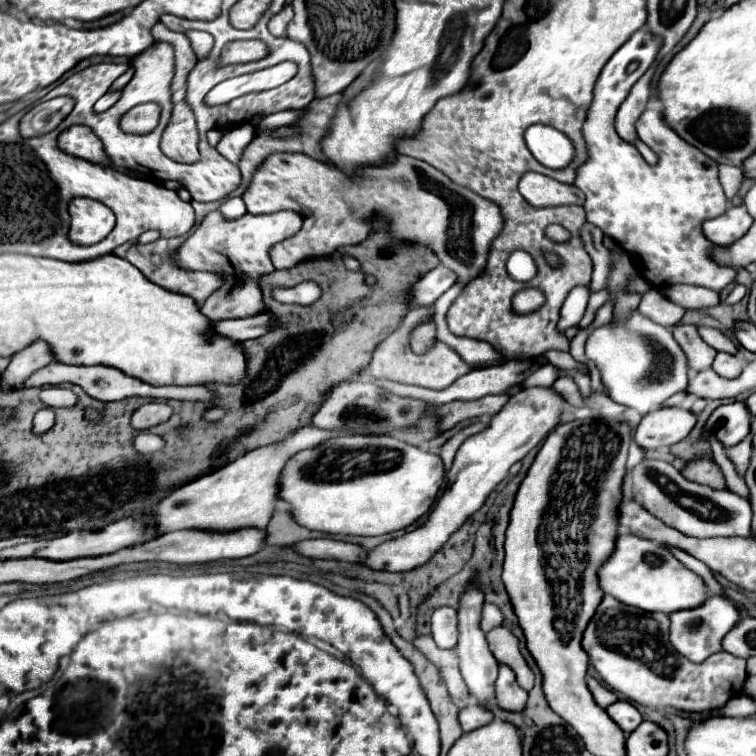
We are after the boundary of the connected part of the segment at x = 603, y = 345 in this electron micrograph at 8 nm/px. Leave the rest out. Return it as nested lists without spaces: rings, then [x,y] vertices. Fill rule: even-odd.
[[[638,310],[626,318],[612,316],[610,324],[594,328],[586,340],[586,358],[600,370],[600,382],[608,398],[638,412],[660,408],[666,398],[686,390],[688,384],[686,356],[672,332],[642,316]]]

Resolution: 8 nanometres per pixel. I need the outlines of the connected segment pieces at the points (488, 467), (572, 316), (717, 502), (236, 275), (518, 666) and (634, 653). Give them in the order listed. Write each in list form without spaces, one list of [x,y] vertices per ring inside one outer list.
[[[522,388],[518,394],[514,394],[508,404],[492,418],[492,424],[488,428],[470,436],[460,446],[454,464],[448,470],[446,490],[434,502],[426,522],[420,528],[406,532],[404,536],[382,542],[380,546],[368,550],[362,564],[370,570],[410,572],[430,562],[430,558],[434,558],[434,554],[450,540],[450,534],[460,530],[466,518],[470,518],[482,508],[490,492],[494,492],[494,488],[506,478],[510,466],[522,460],[534,446],[538,446],[548,436],[548,432],[560,420],[562,404],[564,400],[554,394],[552,388]]]
[[[574,286],[574,290],[570,290],[564,306],[562,306],[562,314],[560,314],[560,322],[558,322],[558,330],[566,330],[568,326],[574,326],[580,322],[588,298],[586,298],[586,288],[588,286]]]
[[[644,458],[640,464],[628,470],[628,478],[632,482],[630,496],[640,502],[644,510],[662,520],[666,526],[692,534],[694,538],[748,538],[752,508],[750,502],[734,494],[732,490],[712,490],[708,486],[700,486],[682,478],[682,474],[662,460]]]
[[[214,210],[206,214],[202,224],[194,234],[172,254],[172,260],[182,270],[208,270],[222,276],[222,286],[208,296],[200,312],[210,320],[224,318],[246,318],[248,310],[262,310],[262,292],[258,278],[274,272],[270,262],[270,248],[290,236],[294,236],[302,226],[302,218],[296,212],[282,210],[274,214],[252,216],[244,214],[240,218],[226,218],[222,212]]]
[[[498,626],[498,628],[490,630],[490,632],[486,632],[486,640],[488,640],[490,652],[494,654],[494,658],[500,664],[510,666],[514,670],[514,674],[516,674],[516,682],[524,690],[530,690],[532,688],[532,682],[534,682],[534,674],[532,674],[532,670],[528,668],[526,660],[520,654],[516,636],[508,628]]]
[[[604,596],[582,634],[582,648],[594,670],[612,690],[644,706],[672,706],[684,712],[706,712],[720,708],[732,696],[742,694],[742,682],[748,676],[744,658],[736,658],[722,650],[704,662],[694,664],[674,650],[668,640],[668,626],[668,614],[644,612],[624,606],[612,596]]]

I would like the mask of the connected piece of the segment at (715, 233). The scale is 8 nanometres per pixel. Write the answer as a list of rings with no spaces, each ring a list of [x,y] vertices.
[[[738,204],[738,206],[730,206],[724,214],[706,220],[702,232],[706,240],[710,240],[712,244],[728,246],[738,238],[742,238],[750,226],[752,226],[752,218],[746,212],[746,206]]]

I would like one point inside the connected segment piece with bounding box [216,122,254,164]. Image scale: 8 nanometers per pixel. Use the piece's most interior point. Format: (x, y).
(231, 145)

